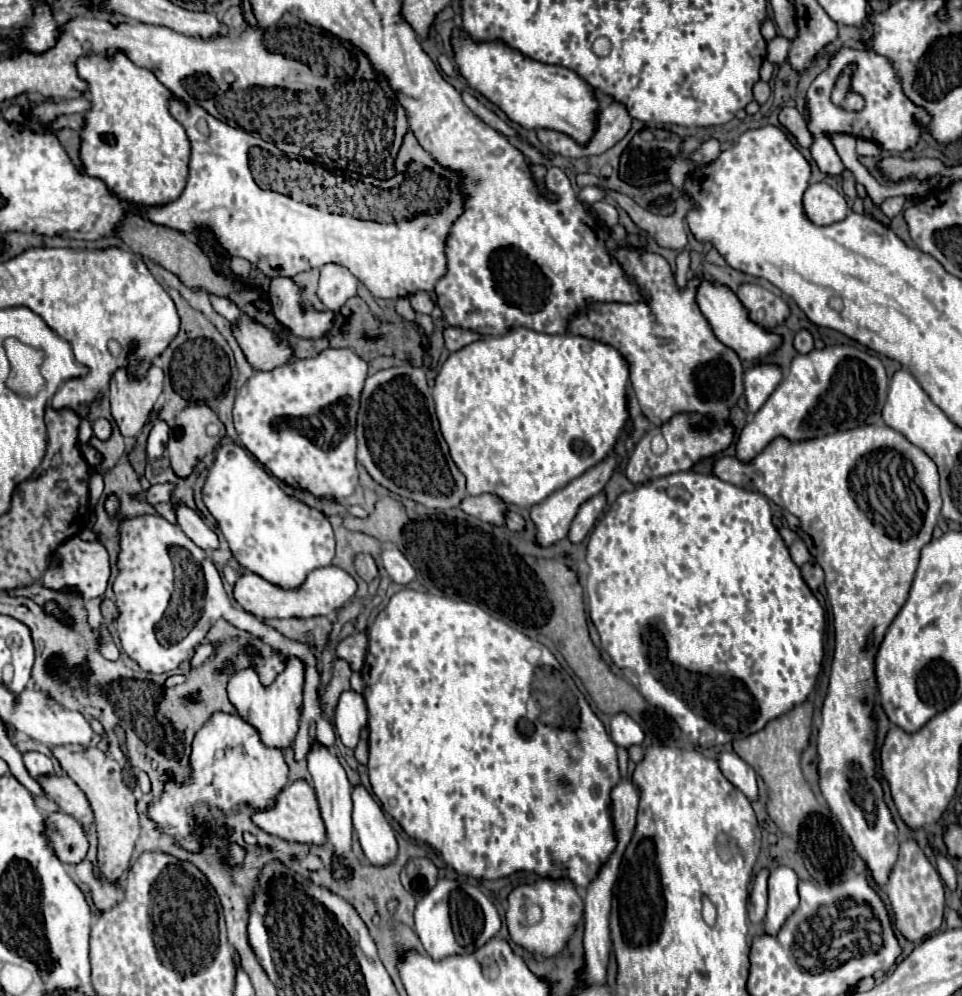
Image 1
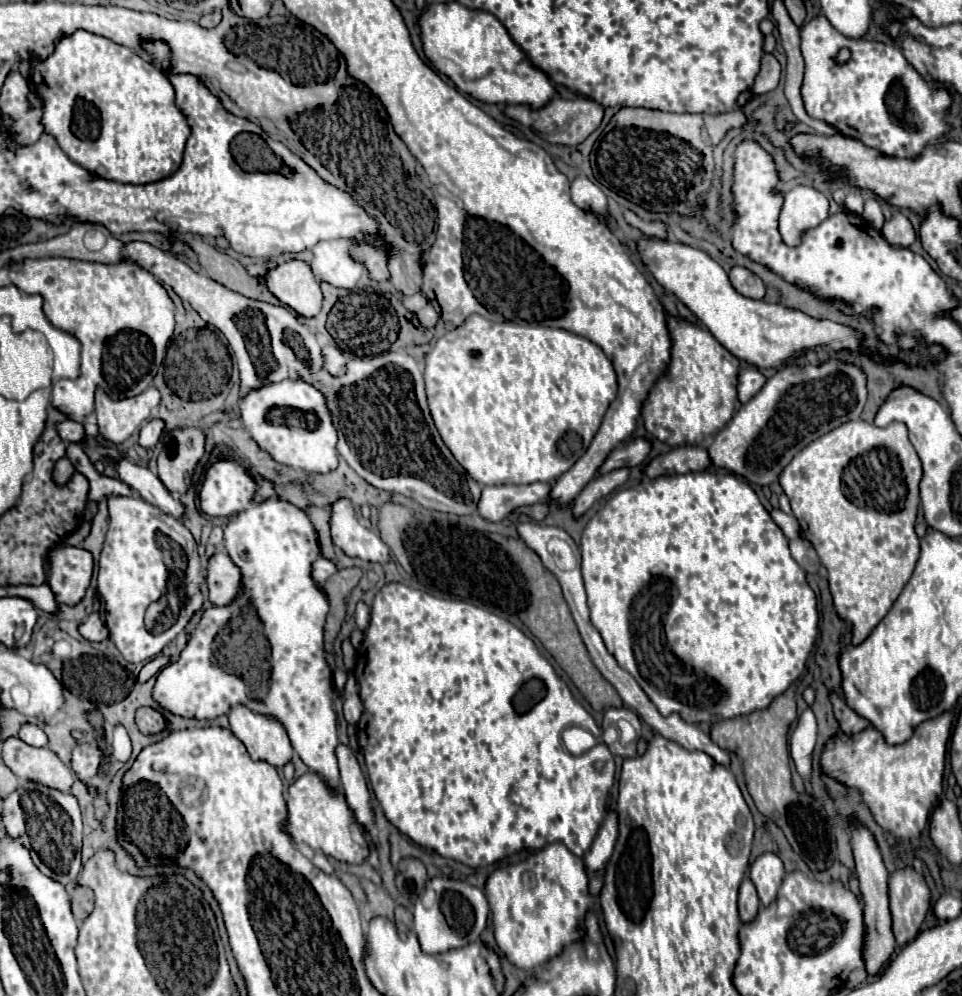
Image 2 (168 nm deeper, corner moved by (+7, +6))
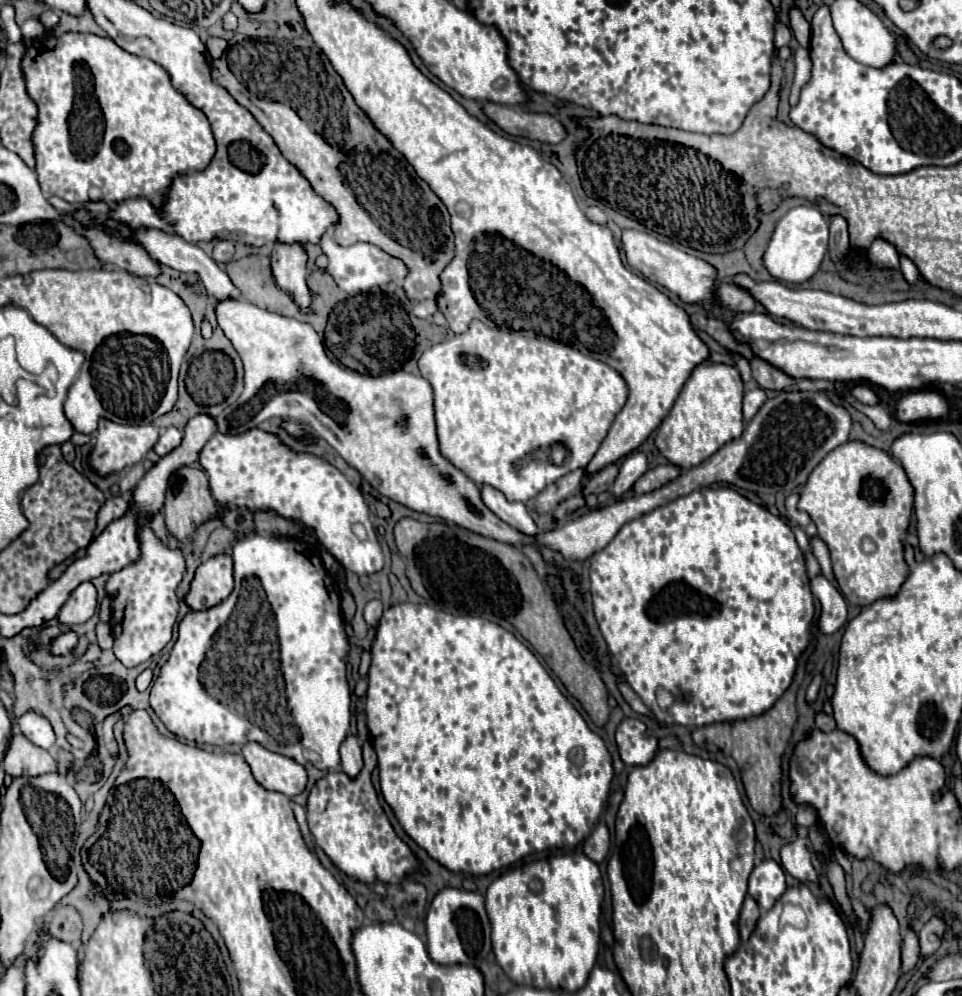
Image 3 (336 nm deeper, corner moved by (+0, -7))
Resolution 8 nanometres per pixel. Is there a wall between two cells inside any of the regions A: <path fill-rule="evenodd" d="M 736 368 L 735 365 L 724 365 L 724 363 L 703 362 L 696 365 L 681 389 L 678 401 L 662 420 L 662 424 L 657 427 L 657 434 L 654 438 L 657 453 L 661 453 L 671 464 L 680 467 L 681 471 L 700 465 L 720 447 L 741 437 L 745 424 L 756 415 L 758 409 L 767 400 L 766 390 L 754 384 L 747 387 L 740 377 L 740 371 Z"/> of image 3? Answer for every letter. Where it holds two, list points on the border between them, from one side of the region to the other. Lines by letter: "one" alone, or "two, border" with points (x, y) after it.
A: two, border (746, 386), (742, 396), (742, 418), (745, 423)

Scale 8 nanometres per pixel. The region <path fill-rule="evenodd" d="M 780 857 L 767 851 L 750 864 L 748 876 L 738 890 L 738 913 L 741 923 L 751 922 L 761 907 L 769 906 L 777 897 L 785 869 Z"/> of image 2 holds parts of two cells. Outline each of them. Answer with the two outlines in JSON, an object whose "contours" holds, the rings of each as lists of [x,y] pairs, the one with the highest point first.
{"contours":[[[[767,851],[750,864],[748,874],[757,890],[762,907],[769,906],[777,897],[777,891],[784,879],[785,869],[780,857]]],[[[749,875],[741,882],[738,890],[738,913],[741,923],[751,922],[762,907],[761,901]]]]}

